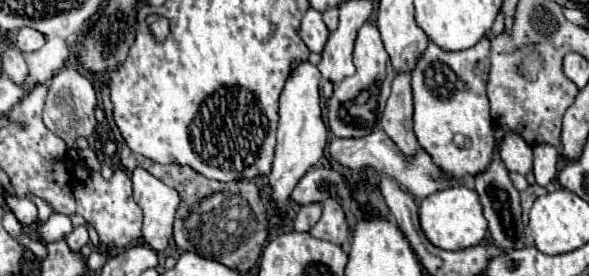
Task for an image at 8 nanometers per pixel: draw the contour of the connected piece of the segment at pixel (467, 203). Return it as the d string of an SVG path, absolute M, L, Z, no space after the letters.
M451 185L441 189L429 197L425 197L419 205L419 223L425 237L439 249L459 251L465 247L479 245L487 233L487 221L483 217L483 209L475 191L465 185Z

